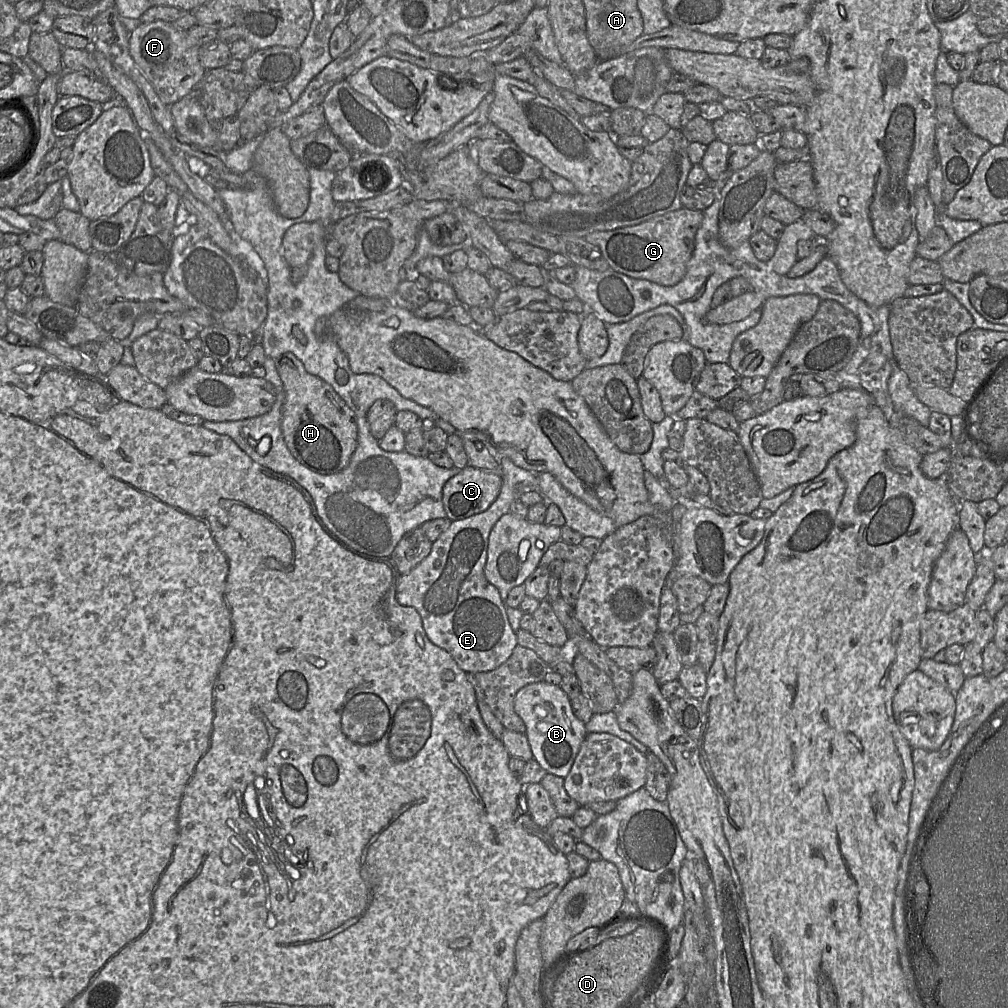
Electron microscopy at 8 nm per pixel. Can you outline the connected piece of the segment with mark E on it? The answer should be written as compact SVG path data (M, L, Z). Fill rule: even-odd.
M499 456L502 487L496 500L479 514L453 521L436 541L429 555L409 573L402 574L396 588L396 600L404 606L414 607L422 620L426 635L432 643L446 650L466 673L486 672L504 663L518 645L516 632L509 623L506 604L499 590L485 576L488 539L491 529L501 516L510 511L513 502L526 491L537 490L538 474L516 466L509 458Z

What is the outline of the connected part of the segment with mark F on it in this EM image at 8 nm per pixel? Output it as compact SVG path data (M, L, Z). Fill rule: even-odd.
M162 20L140 23L129 39L129 51L134 62L168 106L189 95L202 80L206 69L200 63L199 48L189 40L187 31Z

